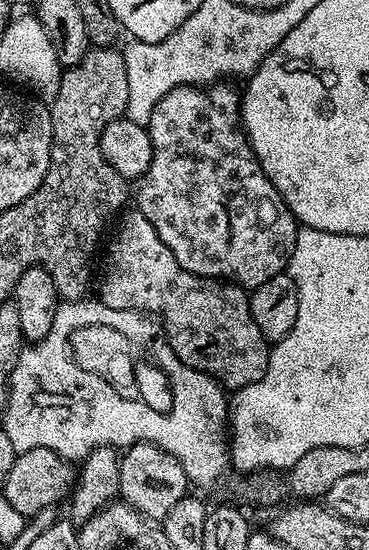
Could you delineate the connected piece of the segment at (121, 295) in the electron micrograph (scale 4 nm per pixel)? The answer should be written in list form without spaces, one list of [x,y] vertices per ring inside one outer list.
[[[128,211],[119,217],[116,237],[108,244],[108,261],[98,293],[100,303],[114,310],[158,318],[163,339],[174,354],[186,366],[215,377],[225,389],[245,388],[250,382],[258,382],[266,374],[270,344],[258,330],[258,322],[254,322],[249,293],[238,284],[182,270],[174,254],[170,254],[170,246],[158,238],[147,218],[141,212]]]

